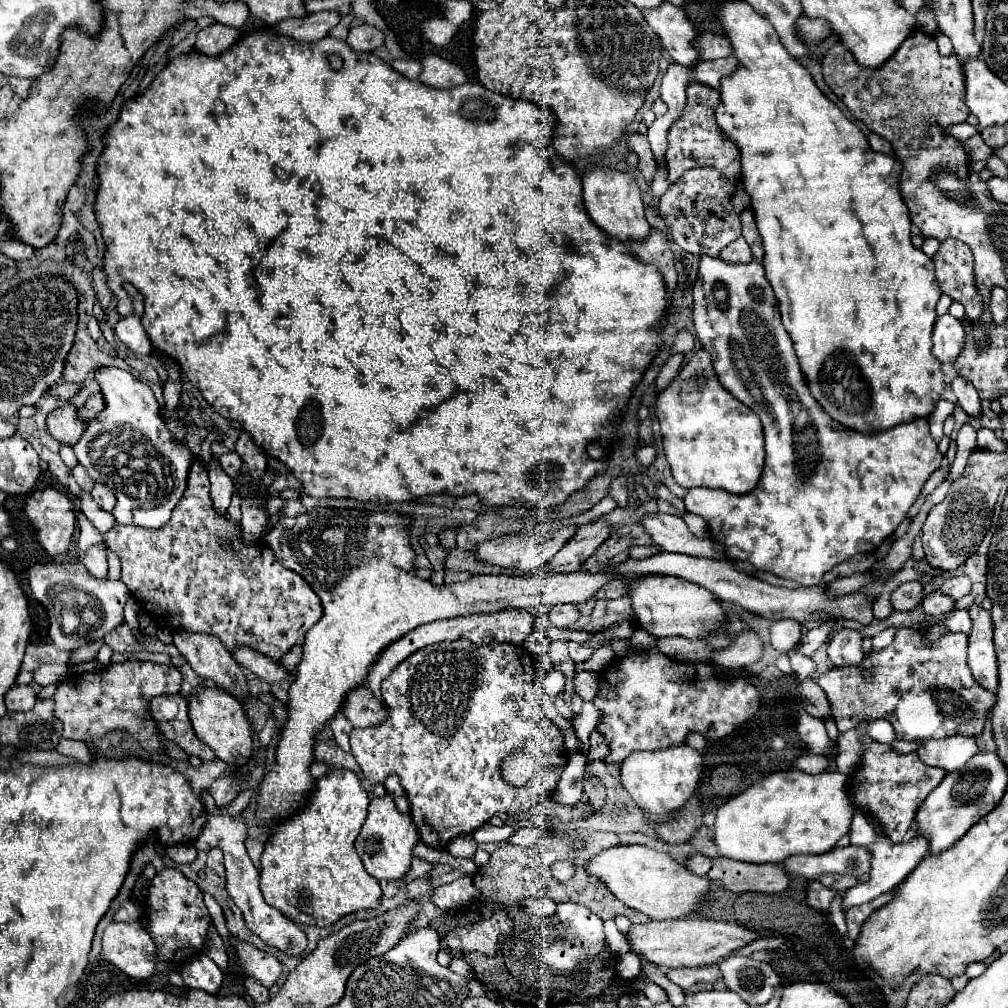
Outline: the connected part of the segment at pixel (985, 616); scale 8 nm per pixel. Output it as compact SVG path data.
M972 604L968 610L974 622L970 644L968 644L968 666L974 674L974 680L988 692L998 688L998 670L996 670L996 652L992 644L992 620L990 612L978 604Z

